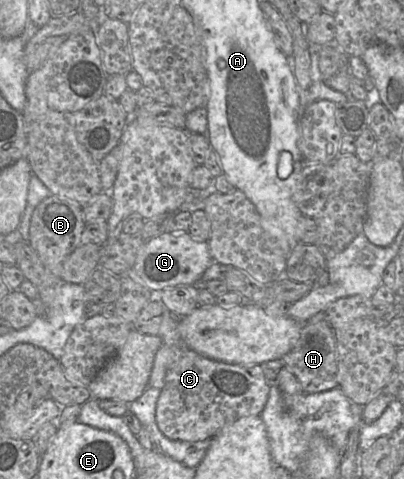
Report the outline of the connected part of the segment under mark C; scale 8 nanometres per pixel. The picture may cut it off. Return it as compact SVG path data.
M165 316L159 337L169 349L165 384L156 403L155 421L168 439L196 442L212 439L225 426L248 416L260 416L268 401L270 387L259 365L223 363L191 350L179 333L179 319Z

